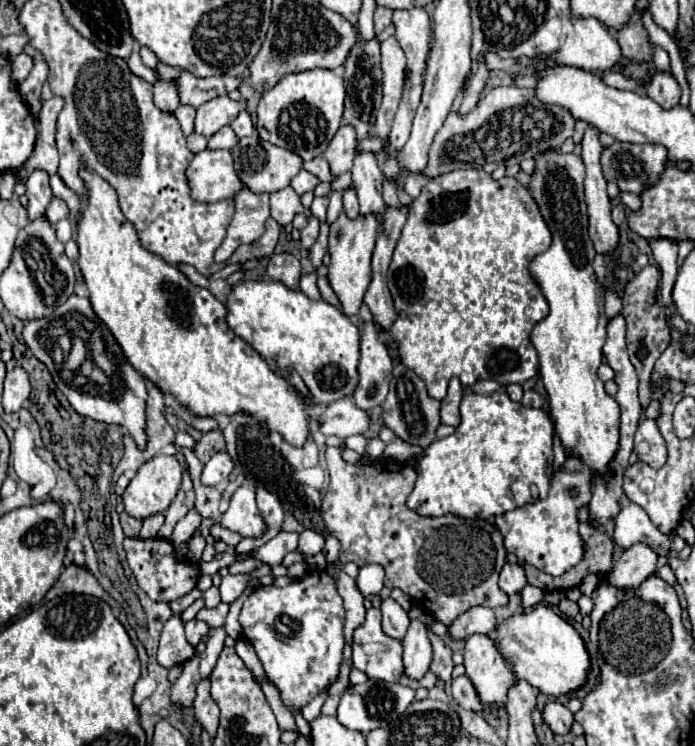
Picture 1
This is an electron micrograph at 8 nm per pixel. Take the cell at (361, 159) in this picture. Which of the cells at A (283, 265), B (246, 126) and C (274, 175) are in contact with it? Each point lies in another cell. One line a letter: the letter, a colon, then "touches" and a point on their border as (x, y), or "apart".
A: apart
B: apart
C: apart

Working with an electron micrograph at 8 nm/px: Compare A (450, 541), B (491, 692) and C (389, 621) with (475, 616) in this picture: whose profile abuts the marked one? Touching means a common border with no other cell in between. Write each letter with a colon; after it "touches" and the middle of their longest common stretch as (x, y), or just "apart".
A: touches (469, 609)
B: touches (478, 633)
C: apart

